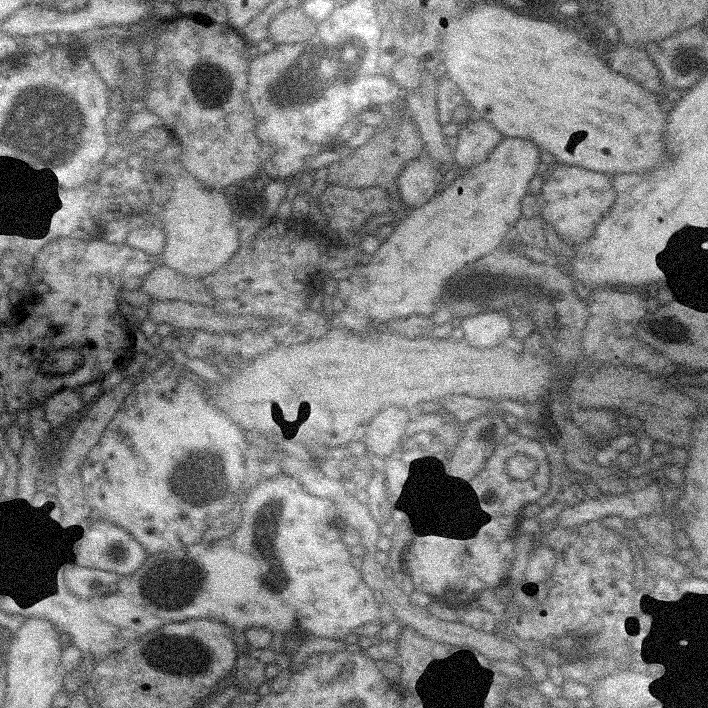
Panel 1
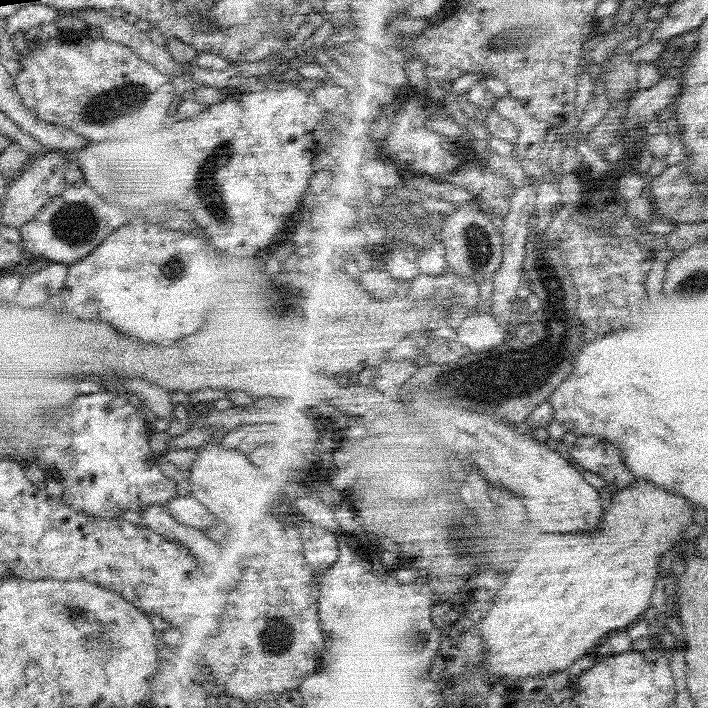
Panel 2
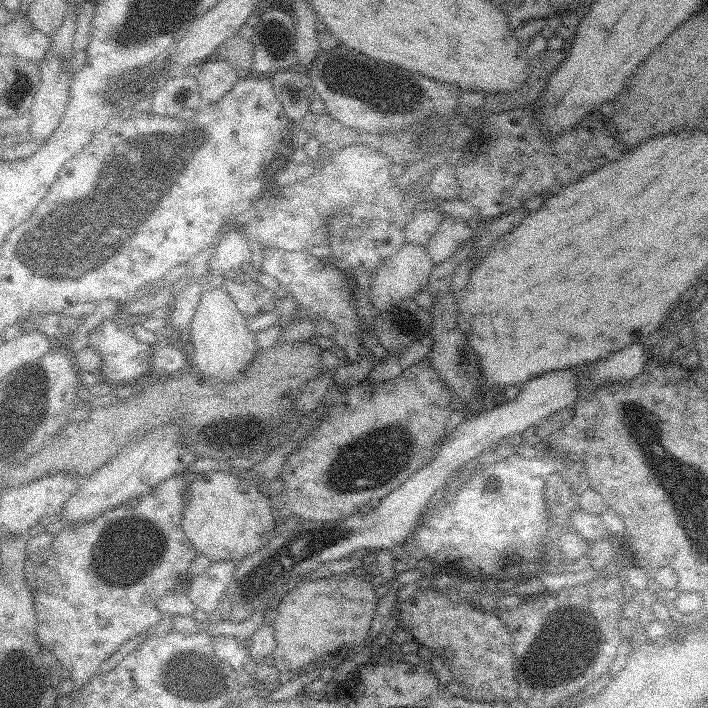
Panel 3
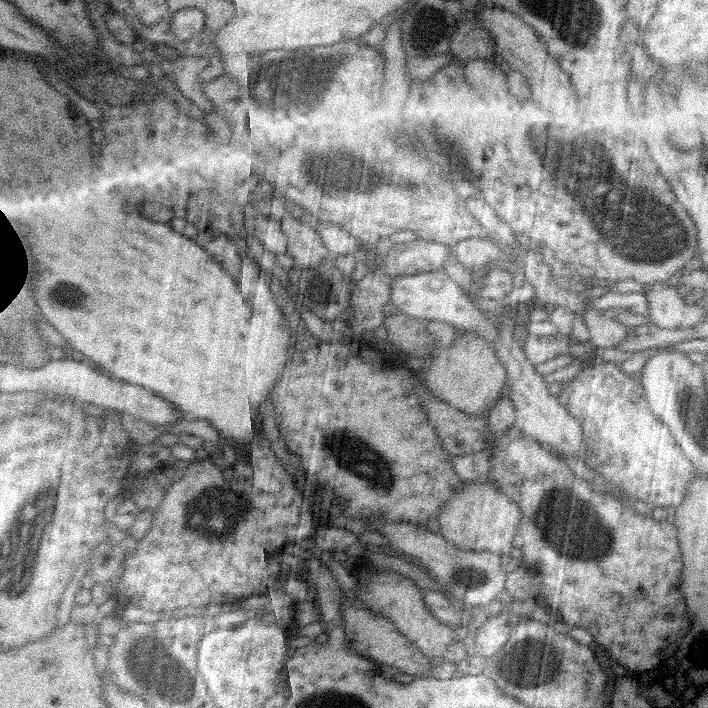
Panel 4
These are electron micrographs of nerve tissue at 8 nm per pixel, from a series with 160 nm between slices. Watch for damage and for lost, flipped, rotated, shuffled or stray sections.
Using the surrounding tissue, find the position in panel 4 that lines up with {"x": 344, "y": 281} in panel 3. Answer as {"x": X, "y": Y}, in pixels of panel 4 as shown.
{"x": 370, "y": 262}

